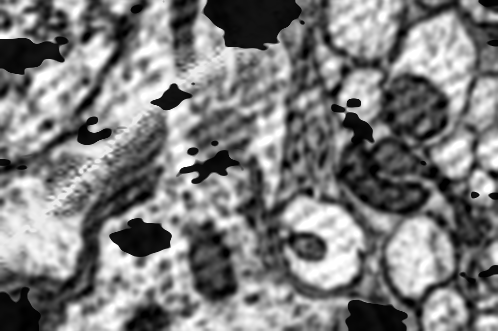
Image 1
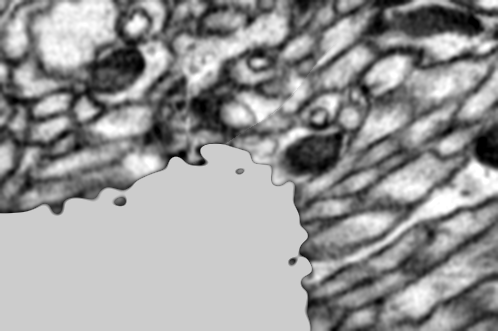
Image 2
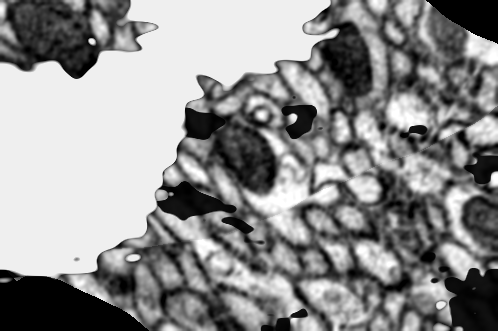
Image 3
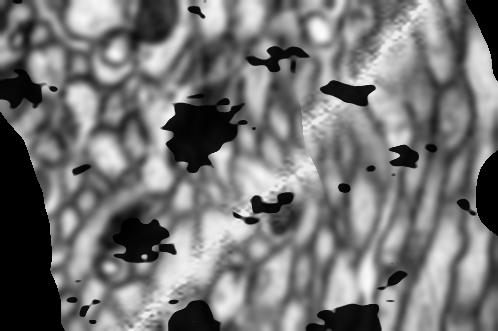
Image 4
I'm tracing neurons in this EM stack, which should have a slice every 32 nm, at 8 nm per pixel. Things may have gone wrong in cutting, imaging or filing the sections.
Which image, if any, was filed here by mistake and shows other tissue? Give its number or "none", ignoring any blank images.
1

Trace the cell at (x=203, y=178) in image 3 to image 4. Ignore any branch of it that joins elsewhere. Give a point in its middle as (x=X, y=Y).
(x=324, y=244)

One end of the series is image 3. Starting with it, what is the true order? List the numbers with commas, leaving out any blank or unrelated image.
3, 2, 4

